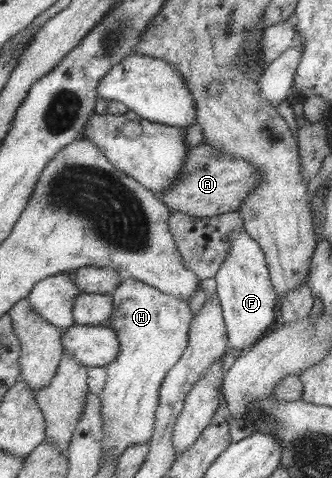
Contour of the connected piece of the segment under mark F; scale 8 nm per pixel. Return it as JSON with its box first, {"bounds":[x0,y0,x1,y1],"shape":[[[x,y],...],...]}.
{"bounds":[214,229,276,351],"shape":[[[234,229],[229,234],[230,246],[226,258],[214,274],[216,299],[221,307],[225,325],[227,347],[246,351],[260,339],[265,329],[274,321],[276,293],[272,287],[262,248],[244,231]]]}

